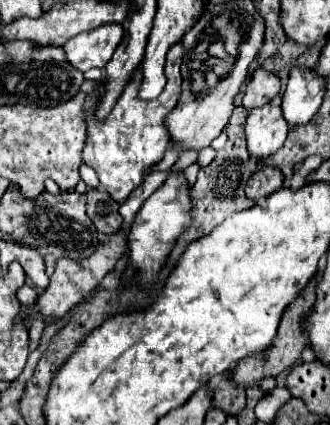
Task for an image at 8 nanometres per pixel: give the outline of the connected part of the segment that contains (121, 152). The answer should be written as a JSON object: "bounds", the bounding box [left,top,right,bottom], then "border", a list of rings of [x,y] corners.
{"bounds":[82,42,184,204],"border":[[[180,42],[168,50],[168,58],[166,58],[166,66],[164,66],[164,74],[166,74],[168,82],[166,82],[166,88],[162,90],[162,94],[154,100],[138,98],[138,90],[142,84],[142,72],[140,72],[140,68],[136,68],[132,72],[128,84],[124,86],[120,98],[116,100],[112,112],[104,120],[96,120],[96,106],[98,106],[100,90],[94,90],[90,94],[90,100],[84,102],[84,116],[86,116],[88,128],[86,128],[86,144],[82,150],[82,162],[86,166],[94,168],[96,176],[100,178],[102,190],[106,190],[120,204],[132,194],[132,190],[136,190],[142,184],[144,172],[162,160],[162,156],[170,144],[170,134],[166,134],[164,118],[168,116],[168,112],[174,110],[174,106],[180,98],[182,54],[184,54],[184,48]]]}

